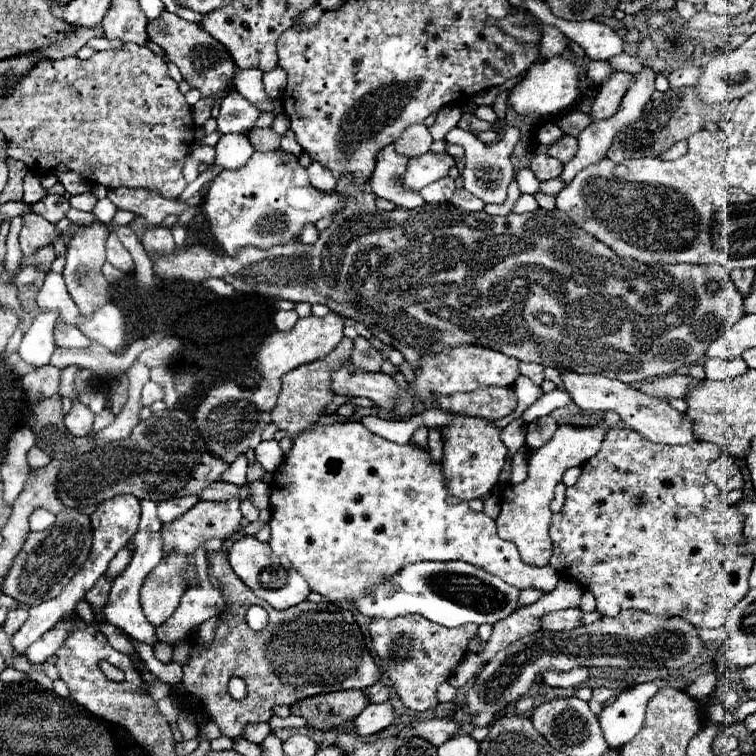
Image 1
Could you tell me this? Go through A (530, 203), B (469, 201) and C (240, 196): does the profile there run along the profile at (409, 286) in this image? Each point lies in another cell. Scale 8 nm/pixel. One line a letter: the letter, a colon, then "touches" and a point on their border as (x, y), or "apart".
A: touches (526, 212)
B: touches (464, 209)
C: touches (254, 247)

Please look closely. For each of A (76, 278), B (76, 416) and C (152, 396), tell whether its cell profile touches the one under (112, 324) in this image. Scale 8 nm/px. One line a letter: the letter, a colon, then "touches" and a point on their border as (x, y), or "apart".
A: touches (95, 311)
B: apart
C: apart

